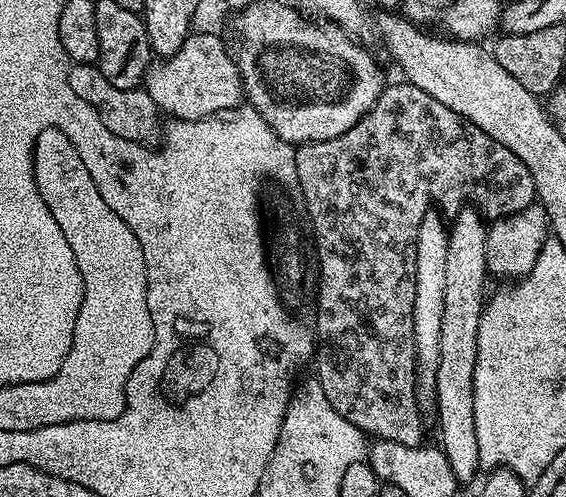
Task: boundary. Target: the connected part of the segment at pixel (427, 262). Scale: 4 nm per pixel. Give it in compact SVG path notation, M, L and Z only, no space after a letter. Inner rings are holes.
M429 211L417 227L415 244L415 291L413 293L413 339L415 340L415 385L419 407L434 410L437 363L441 351L441 314L445 312L445 255L448 226L438 212Z

